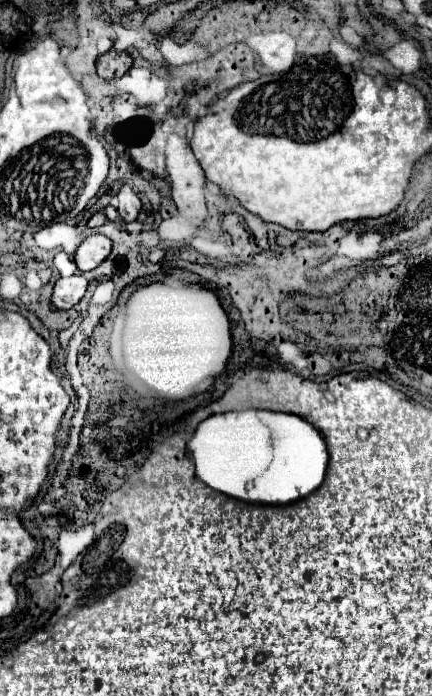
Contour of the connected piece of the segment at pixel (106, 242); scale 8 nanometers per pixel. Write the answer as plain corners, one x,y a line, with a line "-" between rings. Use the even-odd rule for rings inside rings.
93,234
83,240
83,244
75,250
75,264
81,272
97,268
111,252
111,240
101,234

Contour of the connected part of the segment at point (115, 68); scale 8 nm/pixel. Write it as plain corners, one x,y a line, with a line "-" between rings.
109,50
97,58
97,74
105,80
121,78
131,68
131,64
133,64
133,60
127,52

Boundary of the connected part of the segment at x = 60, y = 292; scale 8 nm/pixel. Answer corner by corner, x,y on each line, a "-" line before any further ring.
73,274
69,278
59,278
53,286
53,296
51,296
51,304
57,310
67,310
71,306
75,306
85,290
87,290
87,278
83,274

